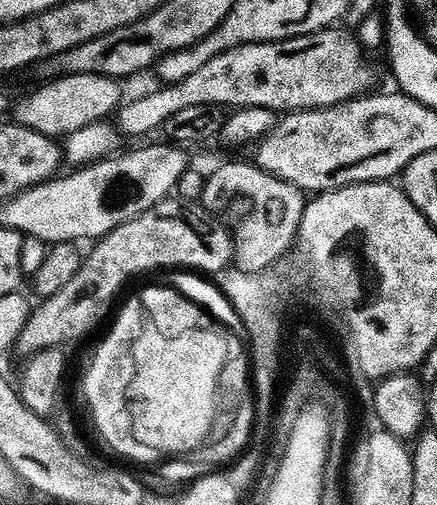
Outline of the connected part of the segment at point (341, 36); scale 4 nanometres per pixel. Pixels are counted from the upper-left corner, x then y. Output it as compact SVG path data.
M326 29L314 31L312 35L300 35L294 39L285 39L282 43L252 43L246 47L236 47L224 51L219 57L207 61L199 73L191 73L178 83L162 86L162 91L153 91L142 99L133 99L116 112L115 127L122 136L130 135L141 139L152 131L157 131L165 122L176 120L179 113L188 107L211 107L214 109L240 109L242 107L262 107L278 113L294 111L316 111L323 107L334 107L346 103L349 99L358 98L370 90L373 75L365 68L365 55L361 47L344 30Z

